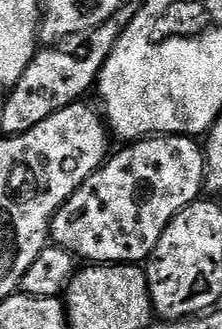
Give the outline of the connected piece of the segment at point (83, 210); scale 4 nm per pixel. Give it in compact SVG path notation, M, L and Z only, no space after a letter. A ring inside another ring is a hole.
M157 134L122 148L65 200L51 222L50 241L87 264L146 263L173 216L204 193L203 148L194 137Z

